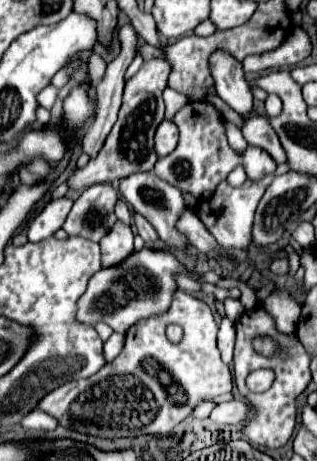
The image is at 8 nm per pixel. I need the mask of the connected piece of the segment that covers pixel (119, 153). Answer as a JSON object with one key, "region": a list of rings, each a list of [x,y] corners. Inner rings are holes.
{"region":[[[154,57],[150,61],[144,61],[140,71],[126,81],[124,87],[124,101],[118,113],[118,121],[112,127],[110,135],[106,137],[106,143],[96,159],[88,161],[86,167],[76,169],[74,175],[66,181],[70,191],[82,191],[86,187],[98,185],[98,183],[118,183],[120,179],[126,179],[128,175],[152,171],[152,167],[158,161],[158,155],[154,151],[154,133],[156,127],[164,119],[164,99],[162,93],[168,83],[170,75],[170,63],[166,57]],[[154,97],[154,99],[148,99]]]}

